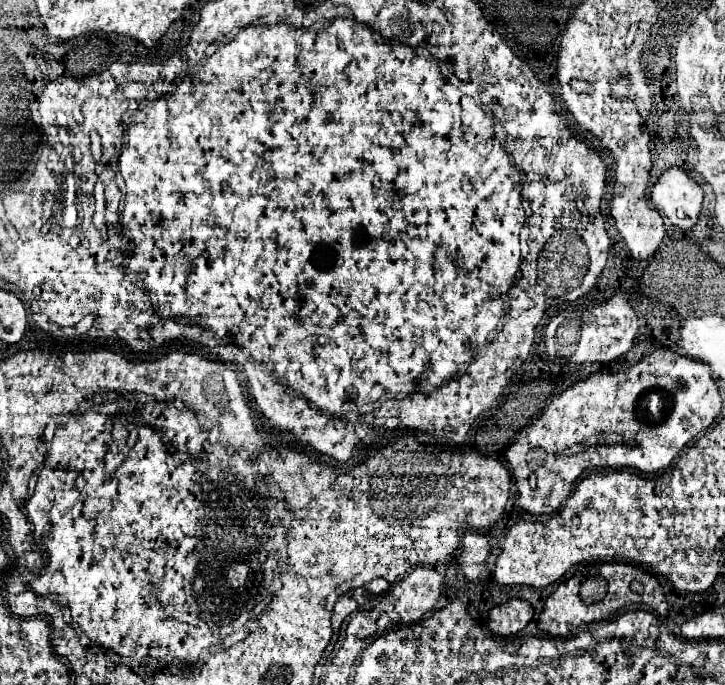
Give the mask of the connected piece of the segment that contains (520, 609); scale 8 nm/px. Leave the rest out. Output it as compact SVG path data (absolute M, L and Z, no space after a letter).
M511 599L503 605L497 605L489 613L489 629L497 635L513 635L527 627L527 623L533 619L533 607L529 601L523 599Z

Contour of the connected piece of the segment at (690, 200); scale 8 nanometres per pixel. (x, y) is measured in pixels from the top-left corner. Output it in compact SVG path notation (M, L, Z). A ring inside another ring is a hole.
M671 167L663 171L651 191L651 201L657 211L661 211L679 229L691 229L697 223L703 189L689 177L681 167Z

